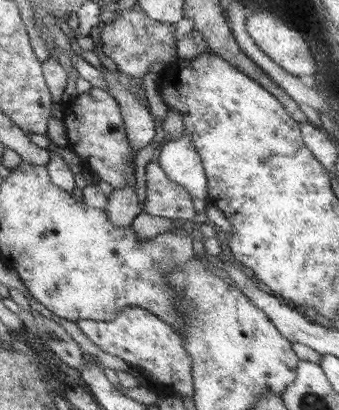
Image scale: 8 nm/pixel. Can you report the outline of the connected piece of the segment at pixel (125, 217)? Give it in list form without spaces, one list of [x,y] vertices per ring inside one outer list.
[[[126,185],[124,189],[114,189],[109,195],[108,203],[105,209],[114,227],[128,227],[142,211],[138,195],[132,185]]]

